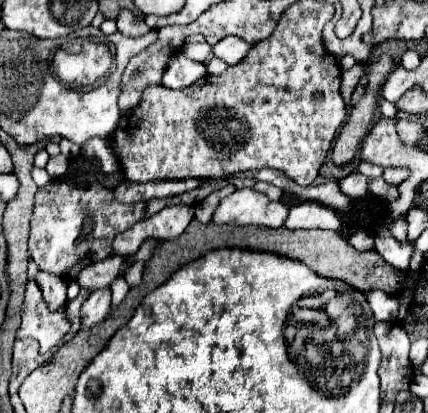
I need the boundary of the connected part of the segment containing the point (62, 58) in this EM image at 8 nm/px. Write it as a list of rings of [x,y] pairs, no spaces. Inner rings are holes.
[[[84,42],[78,54],[58,50],[52,58],[52,70],[68,88],[92,86],[112,66],[112,52],[104,42]]]

